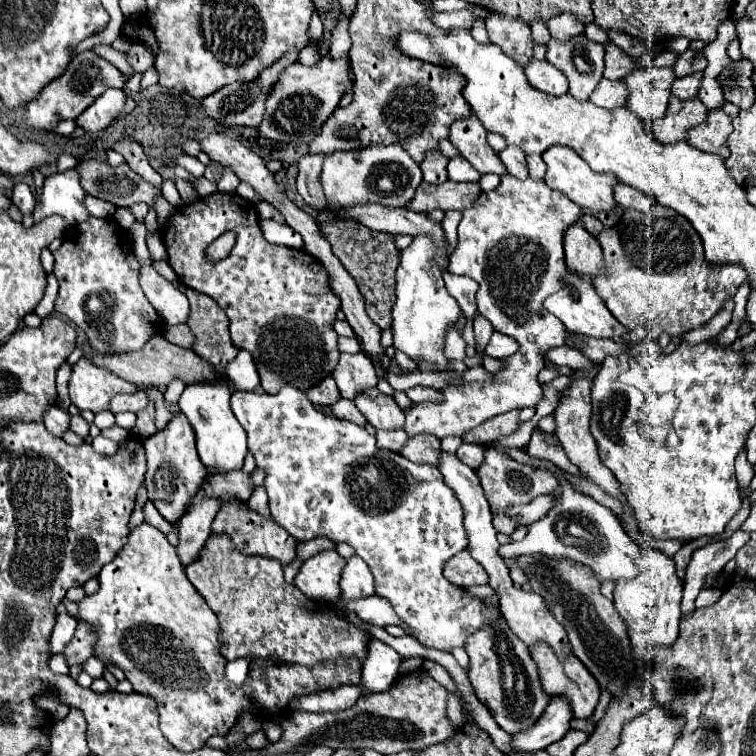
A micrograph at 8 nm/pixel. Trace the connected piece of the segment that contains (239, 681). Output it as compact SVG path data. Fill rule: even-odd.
M236 659L236 661L226 663L224 675L226 675L228 683L232 683L236 687L242 687L246 683L246 677L248 677L248 661L246 659Z

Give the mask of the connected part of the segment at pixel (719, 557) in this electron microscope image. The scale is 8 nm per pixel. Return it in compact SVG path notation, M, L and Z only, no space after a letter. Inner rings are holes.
M738 529L730 539L716 541L692 551L690 563L684 575L684 597L682 597L682 613L694 611L694 599L704 587L704 579L708 573L720 573L724 565L734 559L736 551L750 541L750 535Z

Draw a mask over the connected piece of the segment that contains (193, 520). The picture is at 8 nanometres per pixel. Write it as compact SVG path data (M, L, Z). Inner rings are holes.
M196 501L196 505L190 509L190 513L184 513L184 517L174 527L178 533L176 553L184 567L198 559L200 549L204 547L206 539L212 533L210 525L212 525L218 509L220 509L218 501Z

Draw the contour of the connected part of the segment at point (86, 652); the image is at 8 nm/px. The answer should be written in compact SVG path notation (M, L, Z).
M80 623L76 627L76 633L72 637L72 641L66 645L64 649L64 657L66 657L66 663L72 667L72 665L82 665L90 655L92 655L92 649L94 649L94 641L96 641L96 635L90 631L90 627L86 623Z

